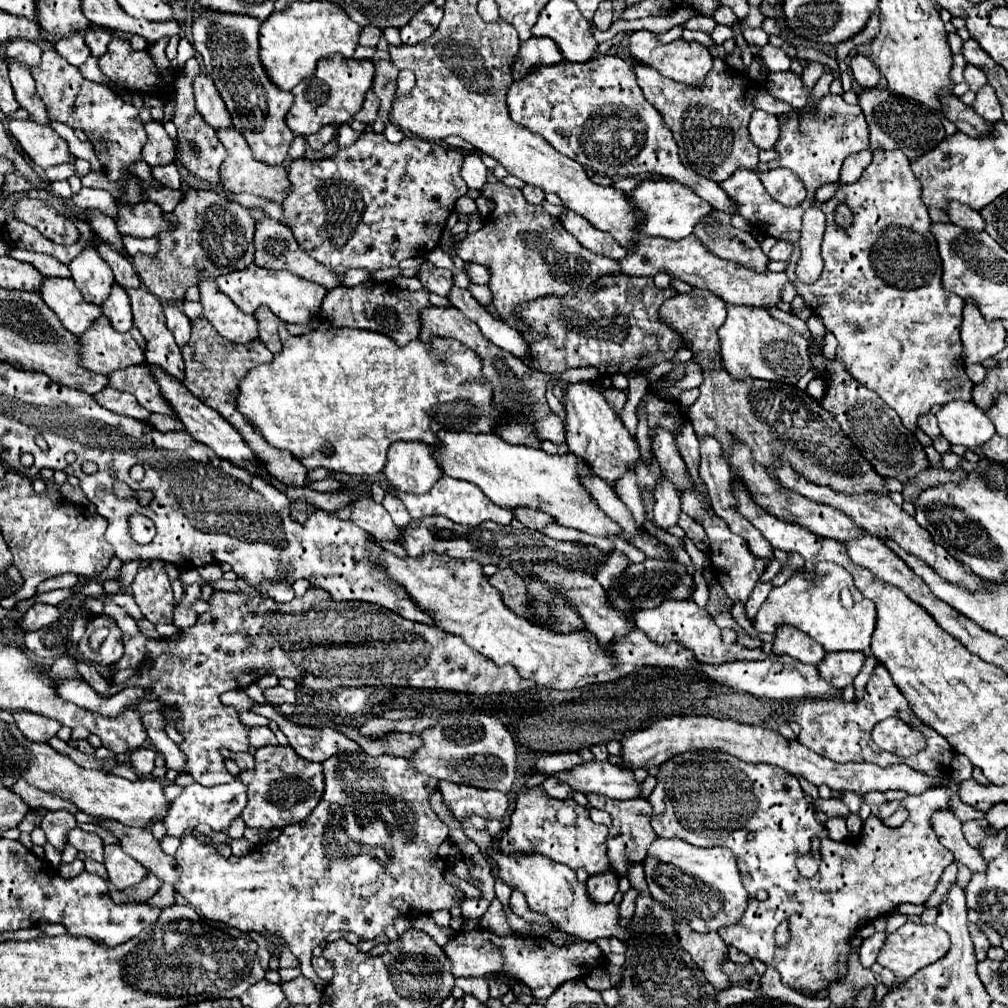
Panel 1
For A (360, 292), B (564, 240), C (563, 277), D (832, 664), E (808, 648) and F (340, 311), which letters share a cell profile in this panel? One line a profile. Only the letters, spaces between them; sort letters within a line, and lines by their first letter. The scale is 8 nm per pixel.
A F
B C
D
E

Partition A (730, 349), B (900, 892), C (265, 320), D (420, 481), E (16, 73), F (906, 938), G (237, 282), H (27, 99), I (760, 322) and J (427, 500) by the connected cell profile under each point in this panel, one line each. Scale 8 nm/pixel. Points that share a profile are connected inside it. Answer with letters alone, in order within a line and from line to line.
A I
B
C
D
E H
F
G
J

